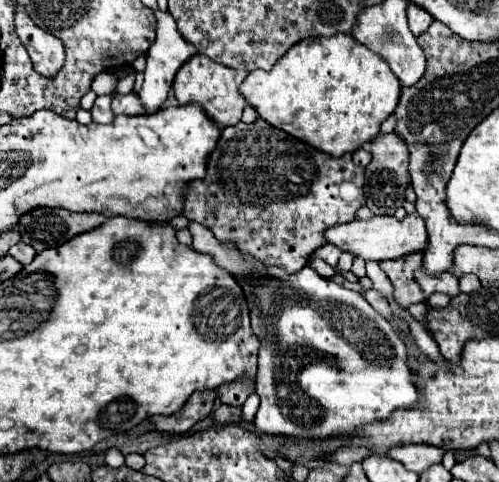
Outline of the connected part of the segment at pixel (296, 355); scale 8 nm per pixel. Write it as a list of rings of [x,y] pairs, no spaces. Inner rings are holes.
[[[196,222],[190,224],[190,232],[192,232],[192,248],[200,254],[208,254],[212,256],[212,260],[216,262],[216,266],[220,266],[222,270],[226,270],[228,274],[232,274],[236,278],[236,282],[242,286],[244,290],[244,298],[248,302],[248,308],[250,308],[250,320],[252,320],[252,332],[256,334],[256,338],[260,340],[260,352],[258,352],[258,372],[256,372],[256,394],[260,396],[260,408],[256,412],[256,418],[254,418],[254,424],[270,434],[270,436],[286,436],[286,440],[292,440],[292,442],[320,442],[320,440],[326,440],[326,438],[332,438],[332,436],[342,436],[342,434],[350,434],[350,430],[356,430],[368,422],[374,422],[374,420],[384,420],[388,418],[396,408],[412,408],[420,398],[418,398],[418,390],[412,382],[412,370],[408,366],[408,358],[406,358],[406,346],[404,346],[404,340],[394,332],[392,324],[380,316],[368,302],[366,298],[360,294],[360,292],[354,292],[354,290],[348,290],[344,288],[342,284],[336,284],[334,280],[326,280],[322,276],[318,276],[310,266],[304,266],[300,272],[296,274],[288,274],[286,270],[282,268],[276,268],[276,266],[262,266],[262,262],[250,254],[244,254],[240,250],[230,250],[226,248],[222,242],[218,242],[214,238],[214,234],[208,232],[208,228],[204,226],[198,226]]]

